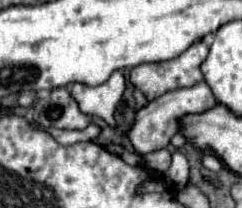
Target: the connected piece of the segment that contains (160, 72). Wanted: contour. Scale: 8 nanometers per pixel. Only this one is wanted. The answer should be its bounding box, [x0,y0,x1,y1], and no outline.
[131,40,207,102]

